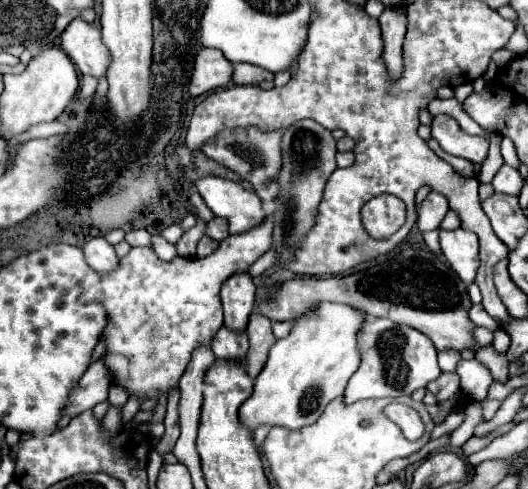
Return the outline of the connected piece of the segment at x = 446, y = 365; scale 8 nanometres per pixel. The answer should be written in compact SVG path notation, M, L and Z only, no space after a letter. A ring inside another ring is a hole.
M445 350L445 352L439 352L439 366L443 372L453 372L457 362L461 360L461 354L457 350Z

